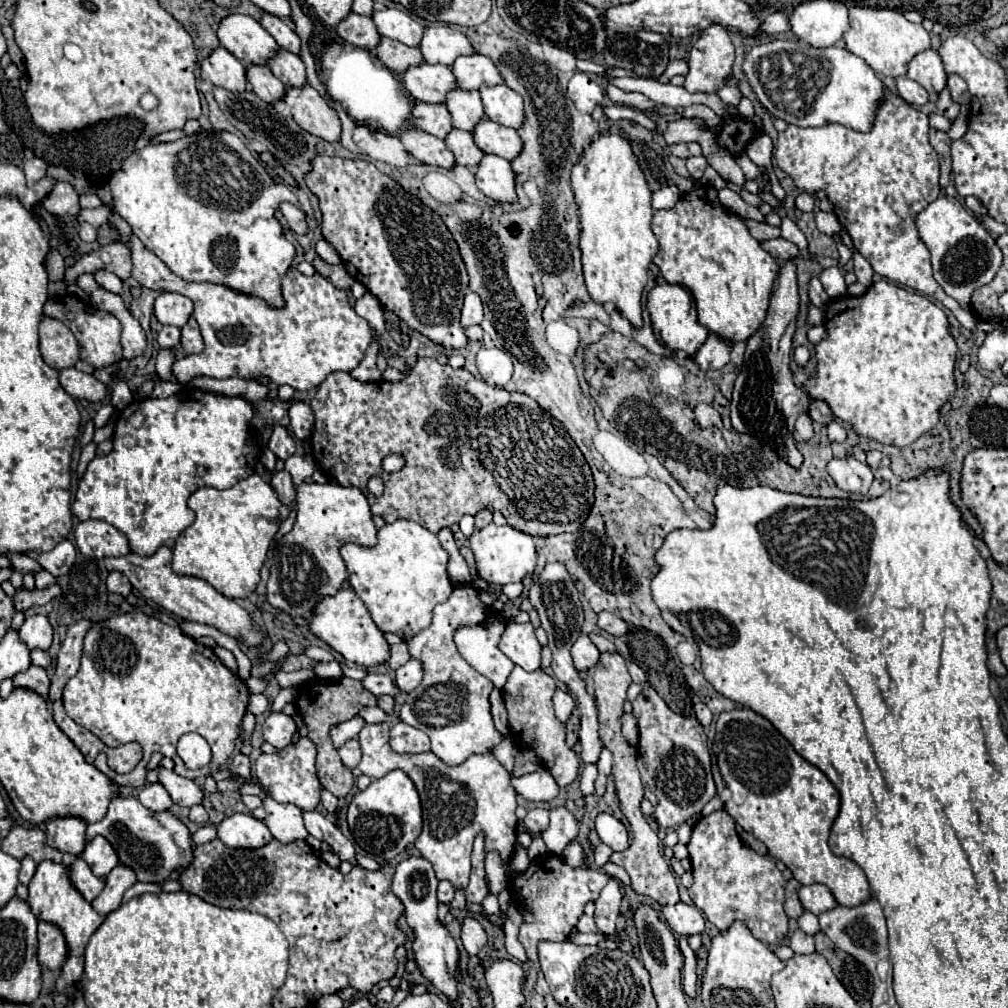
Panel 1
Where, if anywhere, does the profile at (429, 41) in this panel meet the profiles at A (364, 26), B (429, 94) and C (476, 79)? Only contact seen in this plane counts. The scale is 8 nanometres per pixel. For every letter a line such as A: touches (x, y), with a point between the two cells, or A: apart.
A: apart
B: touches (437, 63)
C: touches (461, 56)

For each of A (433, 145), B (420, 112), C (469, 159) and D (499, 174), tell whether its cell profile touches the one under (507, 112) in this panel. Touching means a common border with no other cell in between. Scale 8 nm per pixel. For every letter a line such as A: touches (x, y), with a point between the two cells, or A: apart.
A: apart
B: apart
C: apart
D: apart

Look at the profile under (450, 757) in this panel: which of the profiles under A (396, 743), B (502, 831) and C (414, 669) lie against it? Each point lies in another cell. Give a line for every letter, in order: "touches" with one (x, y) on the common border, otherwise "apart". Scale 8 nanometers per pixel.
A: touches (420, 730)
B: touches (458, 764)
C: touches (422, 675)

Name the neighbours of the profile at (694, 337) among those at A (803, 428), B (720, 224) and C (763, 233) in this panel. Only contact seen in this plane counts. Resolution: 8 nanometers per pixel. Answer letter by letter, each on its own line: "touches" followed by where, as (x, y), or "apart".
A: apart
B: touches (693, 301)
C: apart

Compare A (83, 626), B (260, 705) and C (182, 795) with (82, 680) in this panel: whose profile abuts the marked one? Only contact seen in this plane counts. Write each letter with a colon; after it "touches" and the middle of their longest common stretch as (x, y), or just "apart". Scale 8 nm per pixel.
A: touches (80, 661)
B: touches (248, 703)
C: touches (182, 776)

